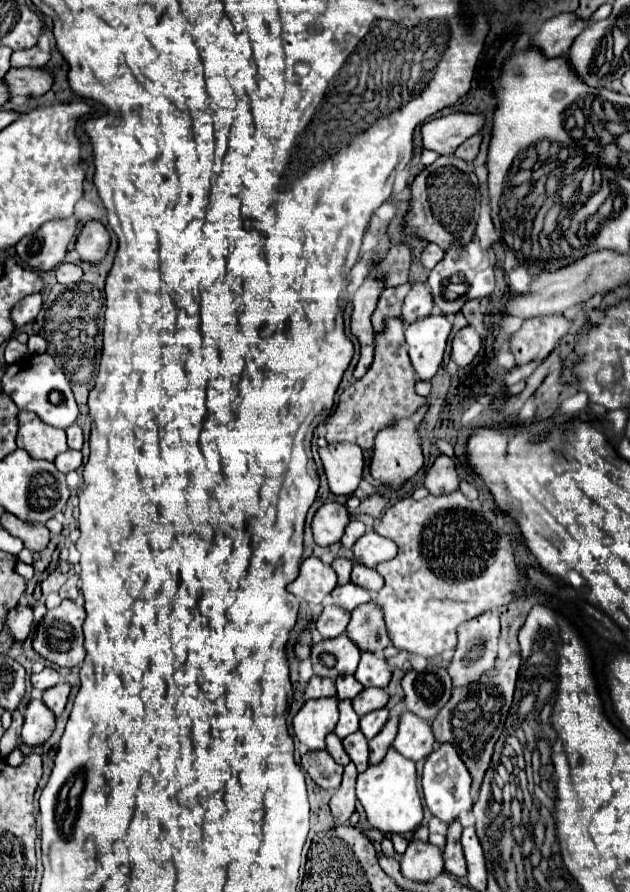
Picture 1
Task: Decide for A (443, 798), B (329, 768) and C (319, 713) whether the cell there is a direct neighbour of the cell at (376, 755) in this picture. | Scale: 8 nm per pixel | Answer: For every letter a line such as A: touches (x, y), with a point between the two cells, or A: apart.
A: apart
B: apart
C: apart

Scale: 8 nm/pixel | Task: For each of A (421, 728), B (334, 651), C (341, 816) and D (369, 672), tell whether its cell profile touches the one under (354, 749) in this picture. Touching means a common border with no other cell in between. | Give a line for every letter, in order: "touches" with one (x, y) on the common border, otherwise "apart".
A: apart
B: apart
C: touches (355, 766)
D: apart

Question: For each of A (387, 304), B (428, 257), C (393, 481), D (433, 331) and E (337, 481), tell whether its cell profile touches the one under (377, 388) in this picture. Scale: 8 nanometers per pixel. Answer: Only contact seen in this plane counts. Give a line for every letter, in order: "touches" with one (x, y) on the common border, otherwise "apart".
A: touches (384, 324)
B: apart
C: touches (394, 423)
D: touches (408, 354)
E: touches (349, 442)

